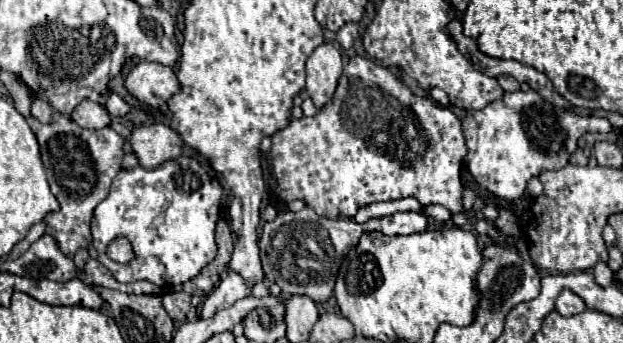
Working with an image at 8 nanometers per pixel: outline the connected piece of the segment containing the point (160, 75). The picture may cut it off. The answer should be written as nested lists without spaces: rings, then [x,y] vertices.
[[[140,63],[130,71],[126,89],[138,101],[150,107],[160,107],[172,95],[176,95],[176,91],[180,91],[180,81],[176,79],[176,73],[166,65]]]

